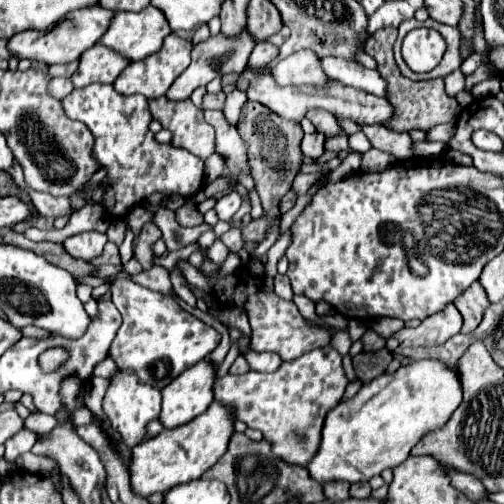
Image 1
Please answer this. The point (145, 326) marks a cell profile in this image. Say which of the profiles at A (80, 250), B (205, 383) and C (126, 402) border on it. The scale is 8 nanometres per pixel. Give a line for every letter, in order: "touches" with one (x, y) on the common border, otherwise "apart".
A: apart
B: touches (183, 372)
C: touches (140, 381)

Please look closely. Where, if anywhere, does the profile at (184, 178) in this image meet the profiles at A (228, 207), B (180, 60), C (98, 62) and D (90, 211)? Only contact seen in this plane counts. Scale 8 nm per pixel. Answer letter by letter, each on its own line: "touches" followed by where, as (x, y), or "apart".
A: apart
B: touches (128, 95)
C: touches (94, 83)
D: touches (106, 210)

